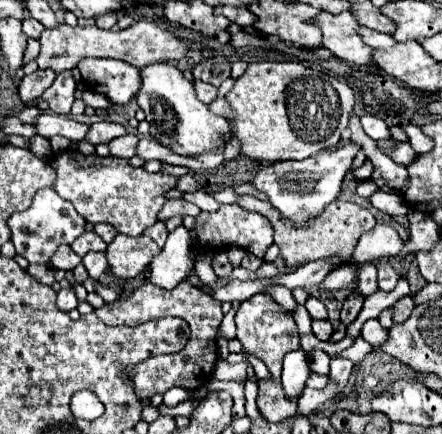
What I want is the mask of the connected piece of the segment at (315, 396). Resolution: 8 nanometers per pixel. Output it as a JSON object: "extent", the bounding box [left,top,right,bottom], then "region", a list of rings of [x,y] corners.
{"extent":[297,382,337,416],"region":[[[329,382],[329,386],[327,386],[327,388],[323,388],[323,390],[305,388],[305,390],[303,390],[303,394],[301,394],[301,398],[299,398],[299,410],[297,410],[297,412],[299,412],[299,414],[303,414],[303,416],[307,416],[309,412],[317,410],[323,402],[331,400],[335,394],[337,394],[337,386],[335,386],[333,382]]]}

